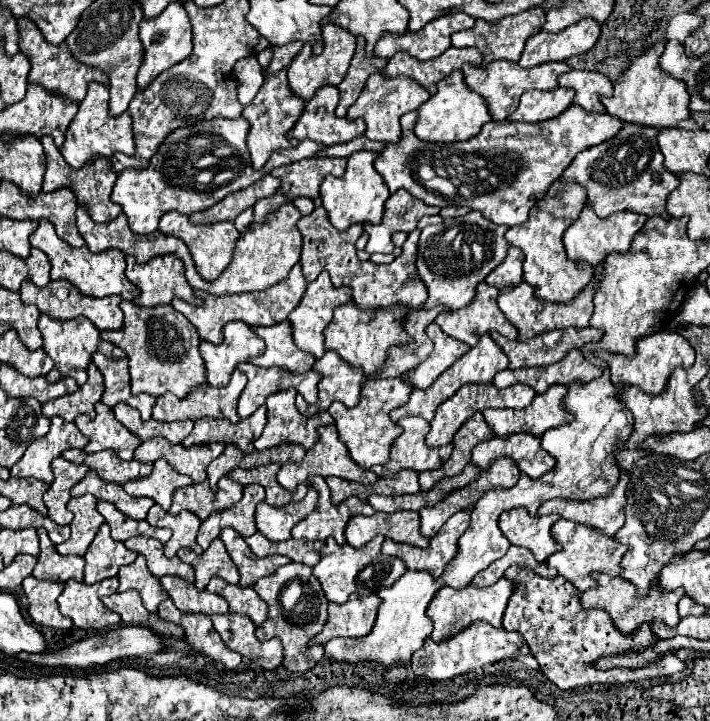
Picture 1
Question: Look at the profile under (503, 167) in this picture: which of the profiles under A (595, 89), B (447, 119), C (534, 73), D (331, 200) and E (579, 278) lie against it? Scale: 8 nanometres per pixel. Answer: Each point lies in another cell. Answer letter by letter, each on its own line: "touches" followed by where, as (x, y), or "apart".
A: touches (588, 110)
B: touches (443, 142)
C: touches (499, 120)
D: touches (380, 174)
E: touches (535, 204)

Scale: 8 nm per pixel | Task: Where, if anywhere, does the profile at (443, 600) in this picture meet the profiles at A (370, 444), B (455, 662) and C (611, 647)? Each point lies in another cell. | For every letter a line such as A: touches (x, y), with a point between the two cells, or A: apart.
A: apart
B: touches (464, 628)
C: touches (509, 598)

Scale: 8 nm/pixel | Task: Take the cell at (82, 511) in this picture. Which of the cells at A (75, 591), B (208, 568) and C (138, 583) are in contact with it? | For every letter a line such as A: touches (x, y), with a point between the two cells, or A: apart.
A: apart
B: apart
C: apart

